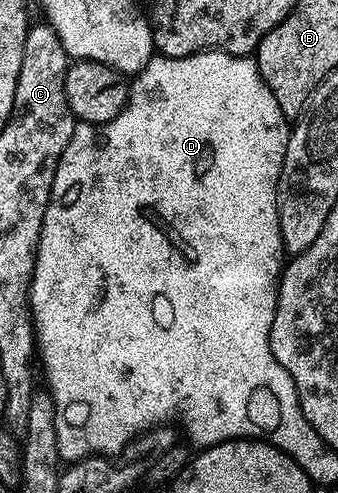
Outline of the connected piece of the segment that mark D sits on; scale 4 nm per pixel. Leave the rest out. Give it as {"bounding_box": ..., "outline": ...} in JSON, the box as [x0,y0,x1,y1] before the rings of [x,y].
{"bounding_box":[30,50,300,462],"outline":[[[215,50],[182,58],[153,55],[150,63],[135,73],[128,105],[118,118],[105,124],[77,123],[54,174],[40,246],[36,250],[36,269],[30,293],[38,360],[44,363],[44,376],[48,379],[46,388],[56,403],[56,433],[61,461],[75,462],[94,455],[115,457],[123,453],[129,440],[164,422],[176,411],[180,411],[180,420],[188,431],[187,439],[193,445],[200,444],[196,446],[201,449],[213,448],[224,440],[264,440],[276,436],[276,432],[284,432],[284,428],[296,428],[296,407],[300,405],[296,384],[278,358],[274,358],[268,337],[276,313],[278,281],[282,275],[280,256],[284,252],[284,243],[276,189],[280,186],[289,131],[289,117],[282,114],[274,94],[270,94],[270,86],[266,86],[255,59]]]}

